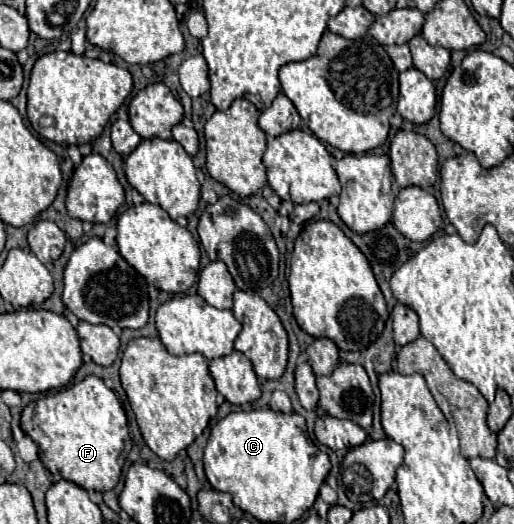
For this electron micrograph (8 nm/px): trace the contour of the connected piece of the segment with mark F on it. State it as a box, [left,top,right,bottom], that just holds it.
[22,376,128,492]

